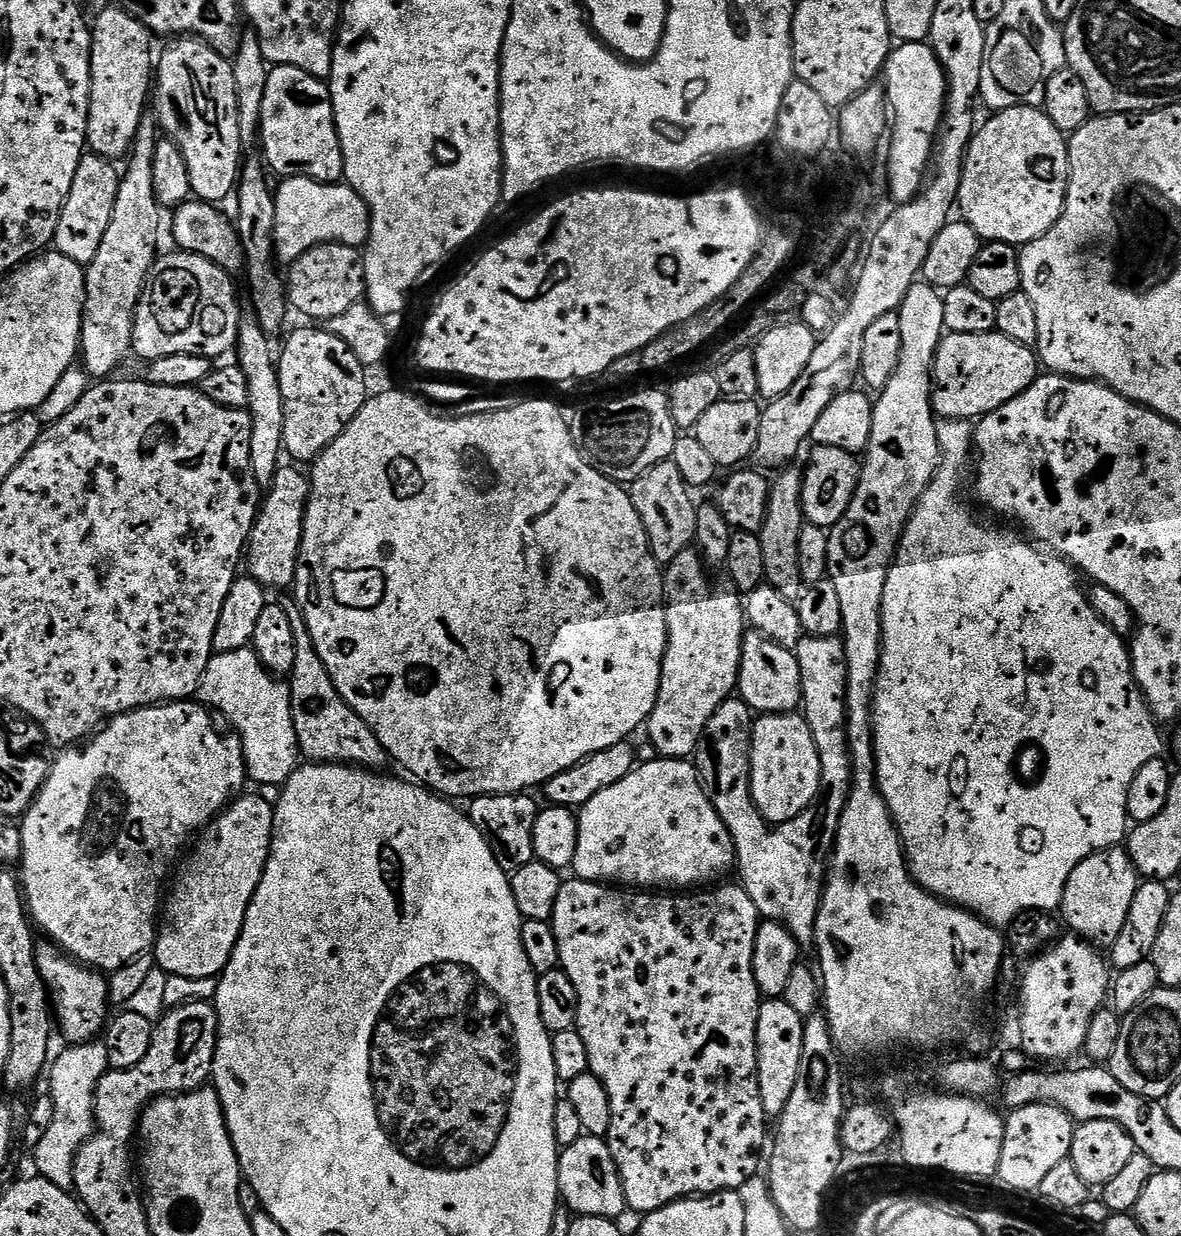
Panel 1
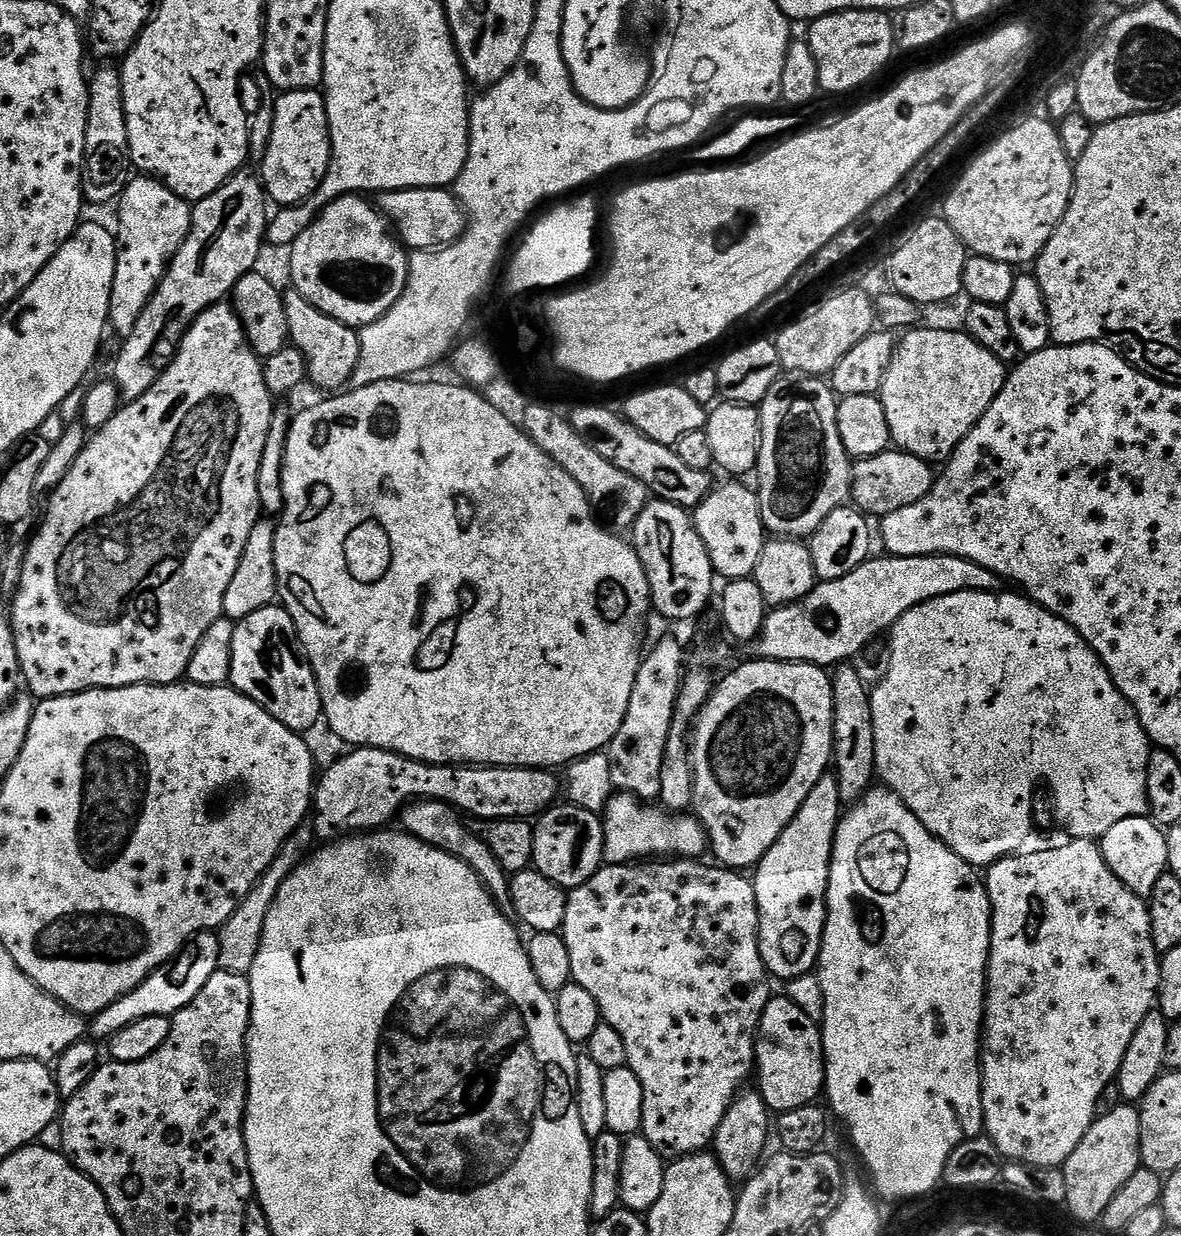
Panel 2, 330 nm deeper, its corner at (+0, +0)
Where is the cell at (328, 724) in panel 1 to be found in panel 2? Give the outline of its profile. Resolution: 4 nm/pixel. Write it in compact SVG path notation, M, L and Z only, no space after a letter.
M417 800L409 803L398 817L399 823L404 823L401 824L403 831L407 832L409 836L417 836L422 842L458 858L458 862L466 862L466 866L470 866L470 870L474 870L474 874L478 874L486 891L496 901L497 908L511 909L512 893L509 873L504 871L498 858L494 858L494 853L486 846L486 842L479 840L475 831L469 825L467 828L460 819L462 819L461 813L450 805L442 803L441 800Z

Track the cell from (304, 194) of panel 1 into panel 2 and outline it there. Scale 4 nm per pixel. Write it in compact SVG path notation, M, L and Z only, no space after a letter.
M404 188L400 192L382 192L378 207L394 225L394 231L409 249L430 252L460 239L466 227L464 205L448 188Z

